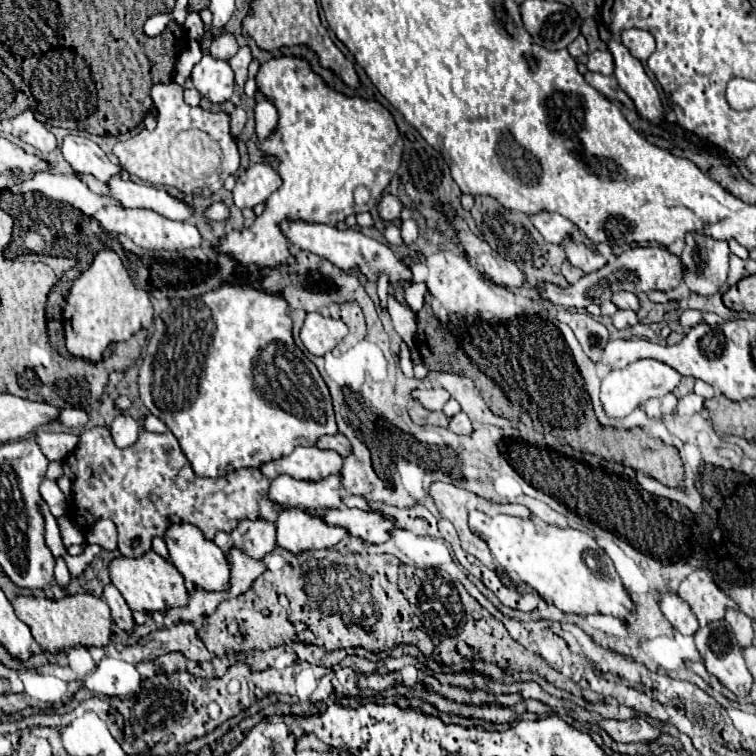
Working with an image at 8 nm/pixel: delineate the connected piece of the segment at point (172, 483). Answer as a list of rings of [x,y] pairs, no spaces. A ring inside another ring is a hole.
[[[95,427],[79,435],[79,443],[75,451],[65,457],[65,463],[73,473],[67,515],[71,519],[81,515],[87,521],[83,533],[87,533],[95,521],[109,517],[117,527],[119,553],[123,557],[143,557],[151,551],[153,537],[163,537],[171,523],[191,523],[203,531],[205,539],[213,539],[219,531],[231,533],[239,521],[265,519],[275,523],[281,513],[277,503],[267,497],[269,483],[259,469],[237,469],[217,479],[197,477],[171,431],[161,435],[141,431],[133,447],[119,449],[109,429]],[[135,537],[141,537],[137,549],[131,547],[131,539]]]

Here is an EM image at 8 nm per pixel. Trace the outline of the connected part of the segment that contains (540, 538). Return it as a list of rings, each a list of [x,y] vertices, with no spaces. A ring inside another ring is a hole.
[[[481,511],[469,513],[469,527],[489,545],[493,557],[509,575],[533,585],[541,599],[551,601],[563,613],[601,613],[613,615],[625,623],[635,611],[635,603],[625,591],[613,561],[587,533],[579,529],[559,529],[533,519],[523,521],[509,515],[487,517]]]

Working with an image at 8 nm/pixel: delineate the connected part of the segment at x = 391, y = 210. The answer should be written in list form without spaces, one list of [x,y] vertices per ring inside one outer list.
[[[383,195],[381,201],[379,201],[379,205],[377,205],[377,209],[379,209],[379,217],[381,217],[383,221],[391,223],[391,221],[395,221],[395,219],[399,217],[403,205],[401,205],[401,201],[399,201],[397,197],[393,197],[393,195]]]

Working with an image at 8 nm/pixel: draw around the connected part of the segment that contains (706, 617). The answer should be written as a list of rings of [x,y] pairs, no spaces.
[[[699,568],[681,581],[677,595],[691,607],[701,627],[725,617],[727,609],[739,609],[737,603],[723,593],[705,569]]]

